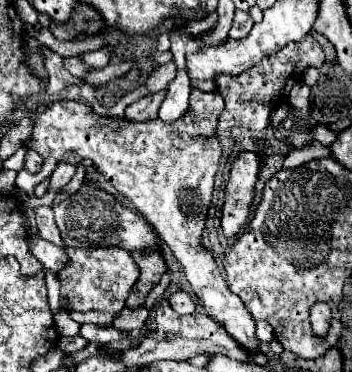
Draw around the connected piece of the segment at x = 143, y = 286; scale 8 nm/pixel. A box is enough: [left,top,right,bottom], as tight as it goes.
[126,251,166,309]

